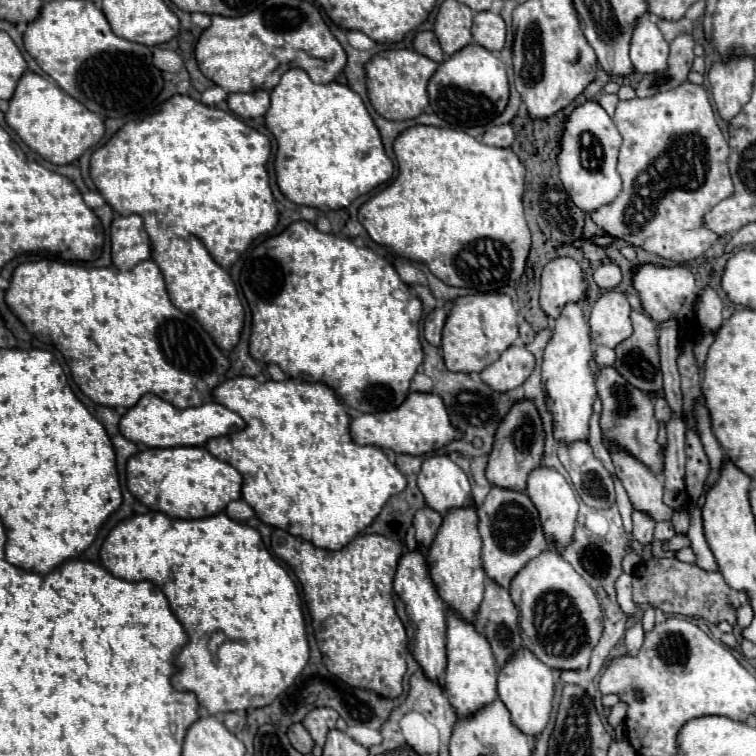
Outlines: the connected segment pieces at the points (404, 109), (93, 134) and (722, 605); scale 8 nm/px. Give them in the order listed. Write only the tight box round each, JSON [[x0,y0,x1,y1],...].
[[366,49,438,121],[6,71,104,165],[632,557,750,623]]

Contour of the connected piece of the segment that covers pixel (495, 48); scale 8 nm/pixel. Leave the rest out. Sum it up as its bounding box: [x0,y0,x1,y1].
[472,11,506,53]

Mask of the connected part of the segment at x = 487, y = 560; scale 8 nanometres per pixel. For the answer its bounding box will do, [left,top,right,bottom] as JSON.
[478,487,548,589]

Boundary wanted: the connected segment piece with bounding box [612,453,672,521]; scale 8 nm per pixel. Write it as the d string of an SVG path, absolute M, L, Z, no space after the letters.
M612 453L612 461L616 465L616 477L622 481L634 509L650 513L654 521L672 517L672 509L662 501L662 477L652 475L648 467L628 453Z

